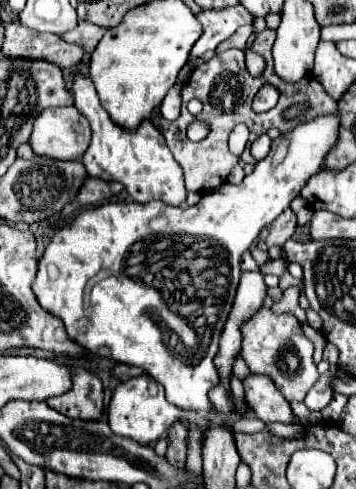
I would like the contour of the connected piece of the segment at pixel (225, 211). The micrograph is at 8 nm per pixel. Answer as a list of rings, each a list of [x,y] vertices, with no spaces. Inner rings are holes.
[[[328,115],[328,117],[318,117],[310,123],[302,123],[298,125],[294,131],[290,131],[290,135],[282,135],[272,143],[272,151],[266,159],[258,161],[254,167],[254,173],[246,175],[244,181],[240,185],[232,185],[232,183],[222,183],[216,191],[206,193],[196,205],[192,207],[172,207],[166,205],[162,201],[150,201],[150,203],[106,203],[94,209],[86,209],[82,211],[72,223],[68,223],[66,227],[62,227],[60,231],[54,233],[54,237],[50,239],[44,255],[40,257],[38,263],[38,273],[36,279],[32,283],[34,295],[38,299],[38,303],[52,315],[60,317],[66,325],[66,331],[70,335],[72,341],[80,343],[82,347],[86,347],[90,353],[96,353],[100,349],[108,349],[110,357],[116,359],[118,363],[126,363],[126,365],[136,365],[142,367],[144,371],[148,371],[148,375],[152,379],[156,379],[164,389],[166,389],[166,399],[182,409],[192,409],[192,411],[204,411],[208,413],[212,409],[212,405],[208,403],[208,391],[216,385],[216,367],[214,367],[214,357],[218,351],[218,341],[220,341],[220,329],[224,327],[228,313],[232,309],[234,303],[234,295],[236,295],[236,287],[240,281],[240,257],[244,251],[248,251],[248,247],[254,243],[254,239],[258,237],[262,227],[268,227],[286,207],[290,207],[290,201],[300,195],[300,189],[304,187],[304,183],[320,171],[324,155],[334,147],[336,143],[336,135],[340,129],[340,117],[336,115]]]

